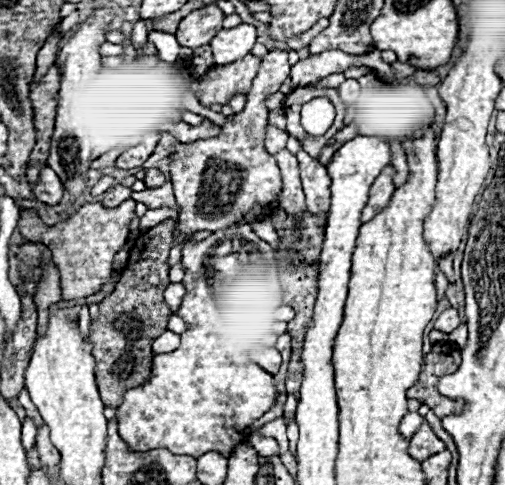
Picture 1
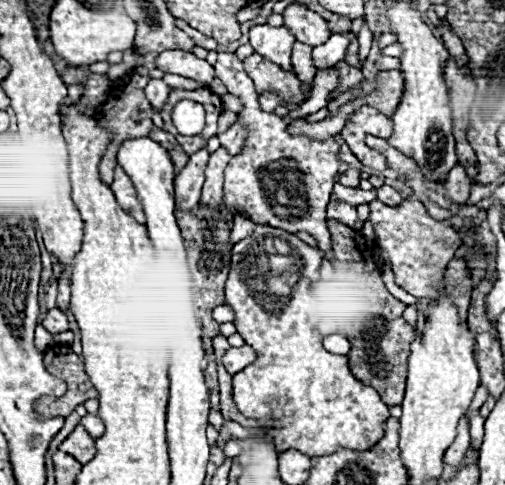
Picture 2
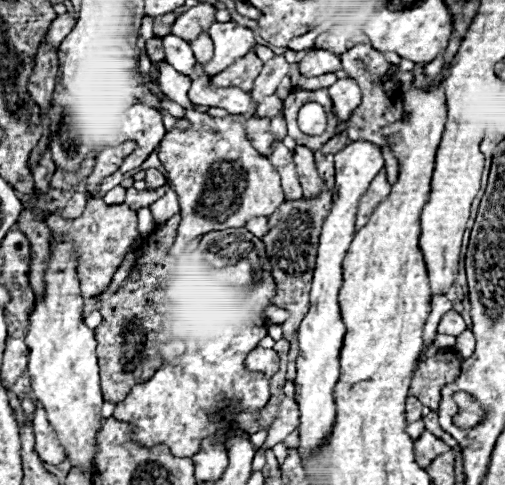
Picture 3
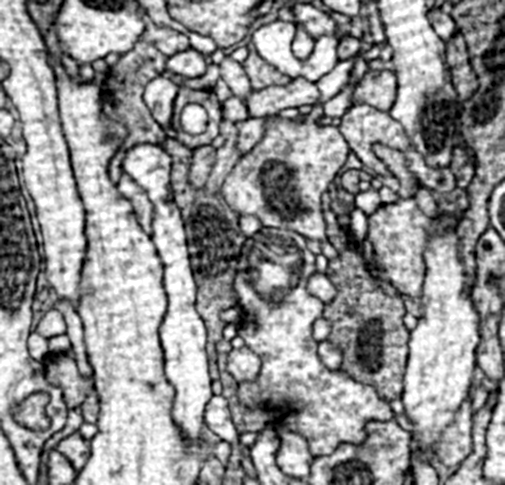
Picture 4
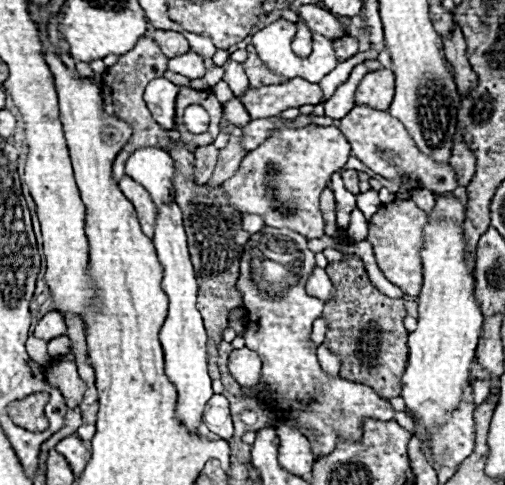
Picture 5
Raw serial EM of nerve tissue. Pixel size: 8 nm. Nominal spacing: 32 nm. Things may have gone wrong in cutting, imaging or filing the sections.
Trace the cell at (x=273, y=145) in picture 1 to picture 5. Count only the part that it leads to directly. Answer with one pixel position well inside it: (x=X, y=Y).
(x=258, y=131)

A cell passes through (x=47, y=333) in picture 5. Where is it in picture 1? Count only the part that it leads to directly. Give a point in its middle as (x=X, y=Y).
(x=448, y=319)

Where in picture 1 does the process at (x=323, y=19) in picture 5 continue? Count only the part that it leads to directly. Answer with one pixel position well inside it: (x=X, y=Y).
(x=197, y=28)

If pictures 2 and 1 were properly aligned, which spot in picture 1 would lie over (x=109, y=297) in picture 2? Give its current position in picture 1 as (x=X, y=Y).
(x=395, y=297)

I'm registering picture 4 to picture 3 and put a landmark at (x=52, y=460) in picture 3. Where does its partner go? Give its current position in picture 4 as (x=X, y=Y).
(x=452, y=460)

